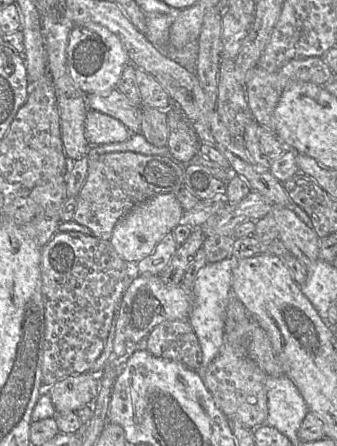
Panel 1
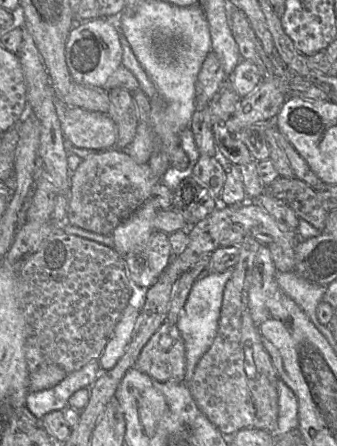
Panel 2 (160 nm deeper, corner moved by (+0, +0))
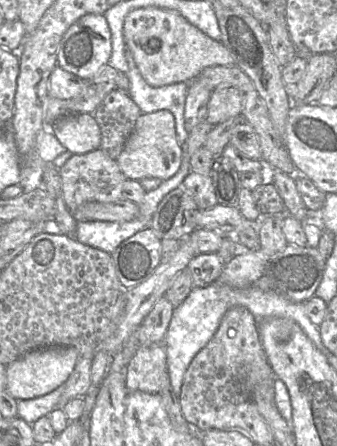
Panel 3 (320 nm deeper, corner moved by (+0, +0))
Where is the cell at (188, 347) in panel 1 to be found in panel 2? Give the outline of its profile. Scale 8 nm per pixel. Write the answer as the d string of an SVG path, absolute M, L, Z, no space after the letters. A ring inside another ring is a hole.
M164 321L142 348L133 367L159 382L184 382L185 345L177 326Z

